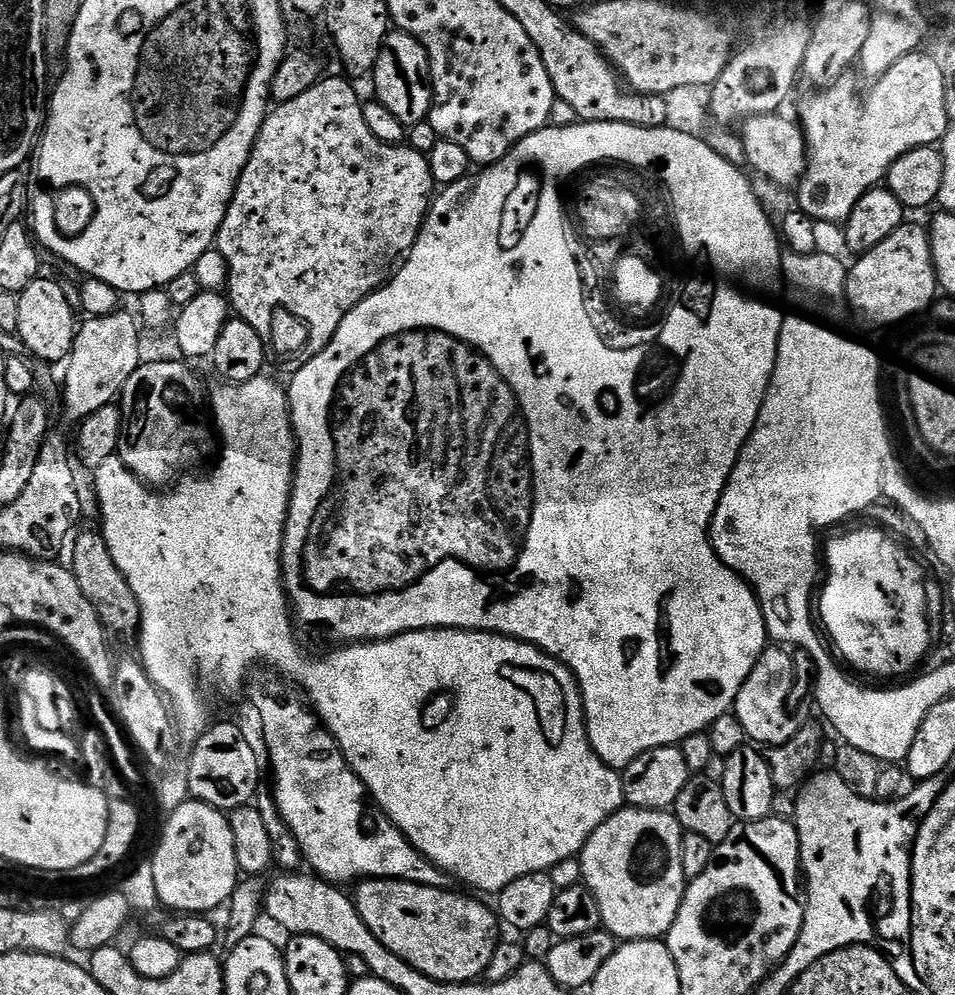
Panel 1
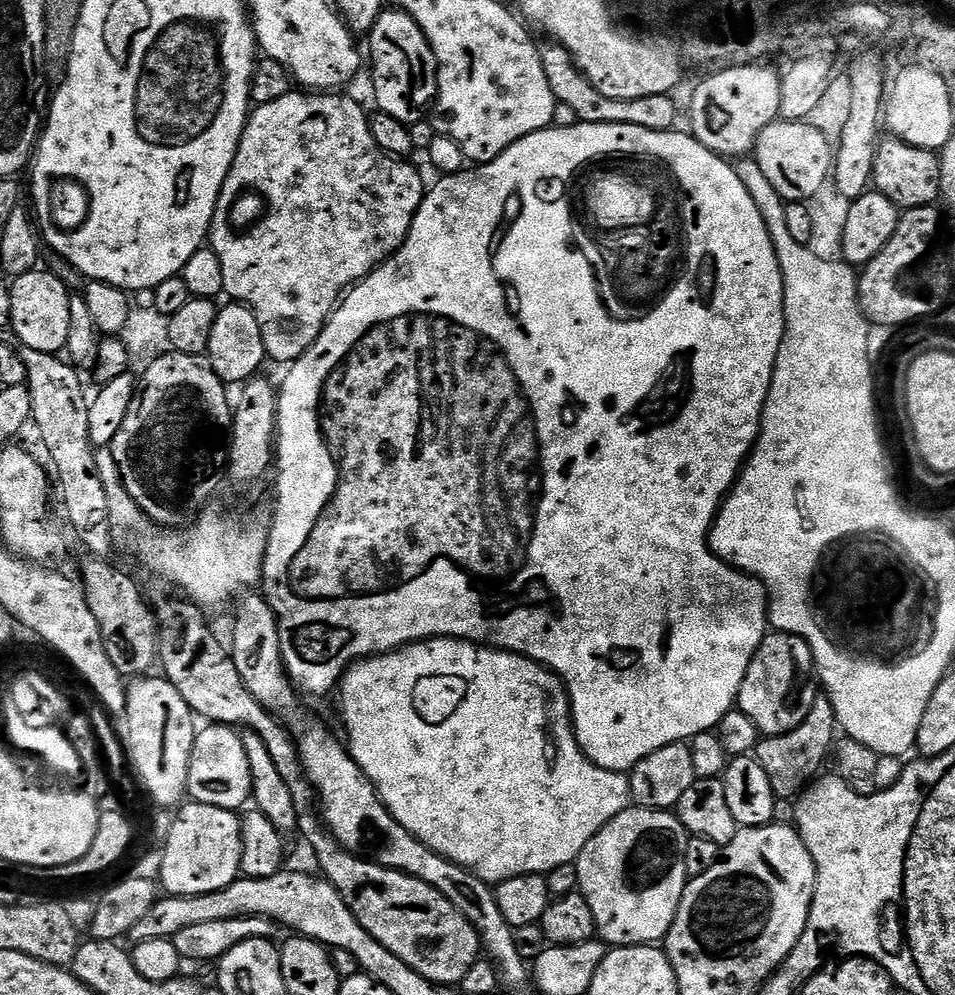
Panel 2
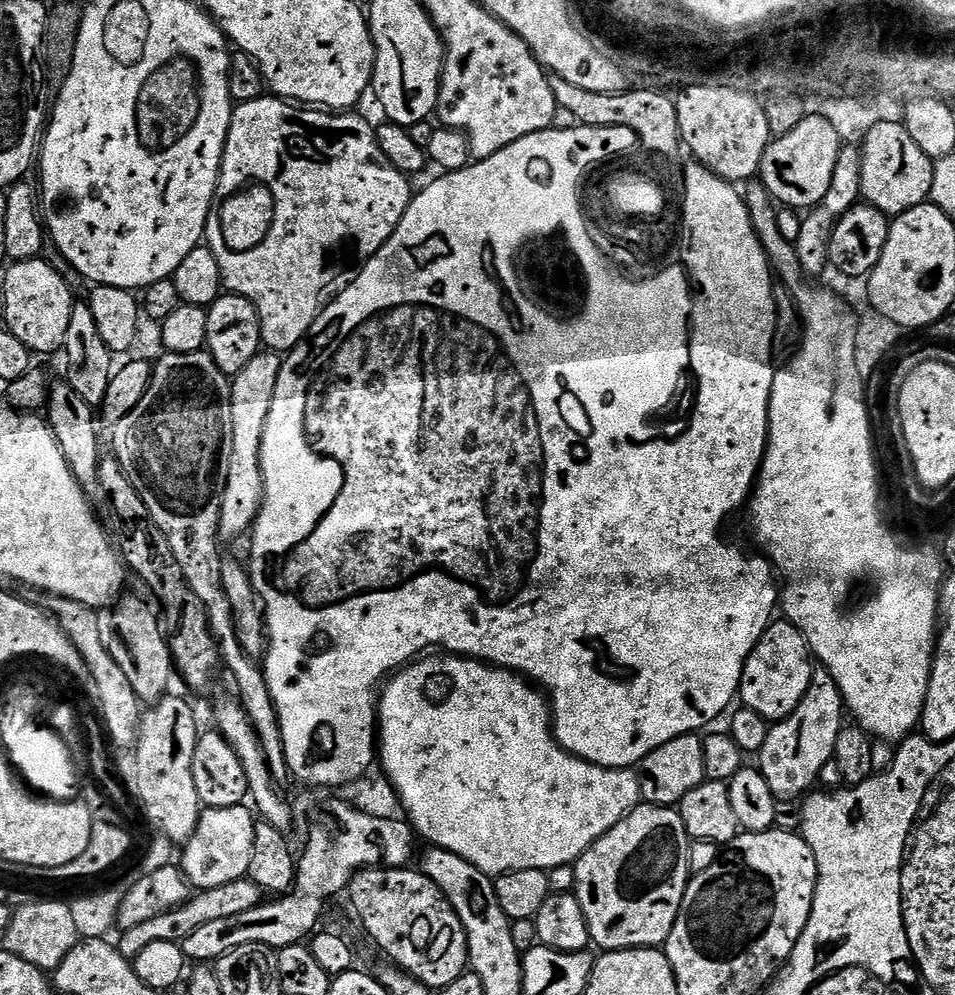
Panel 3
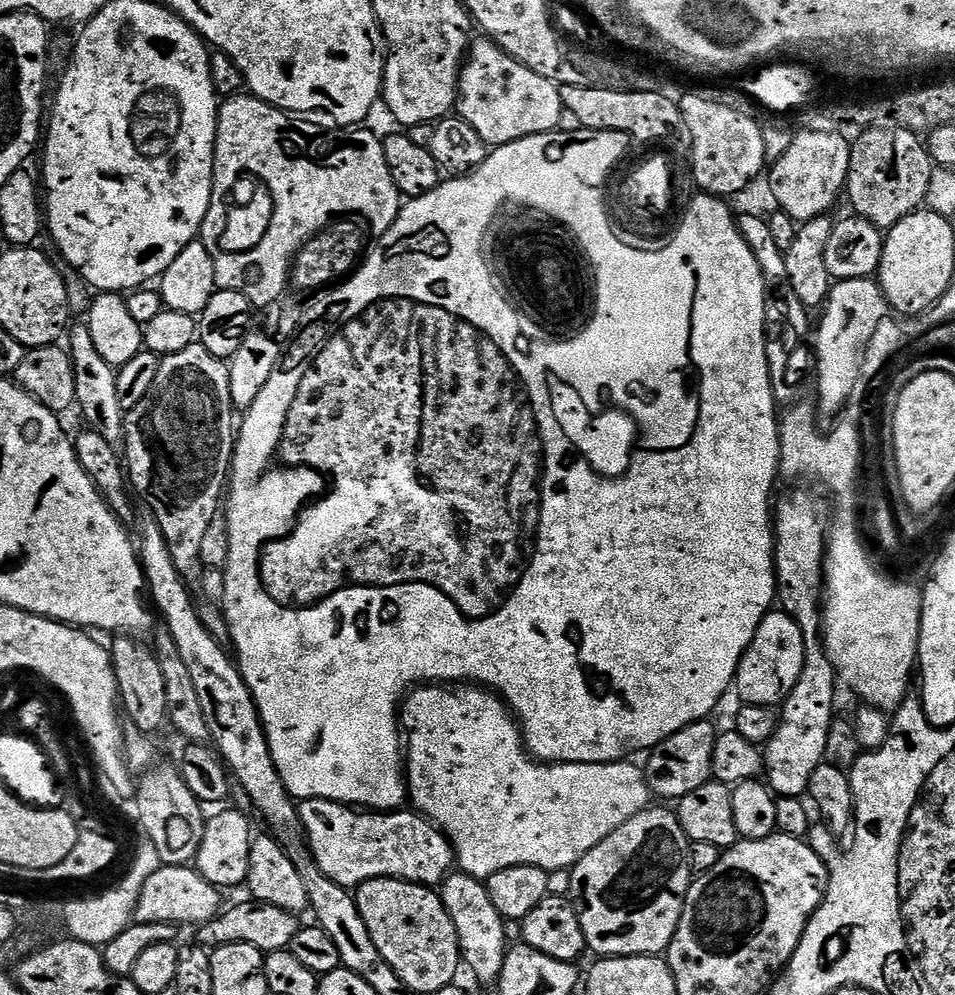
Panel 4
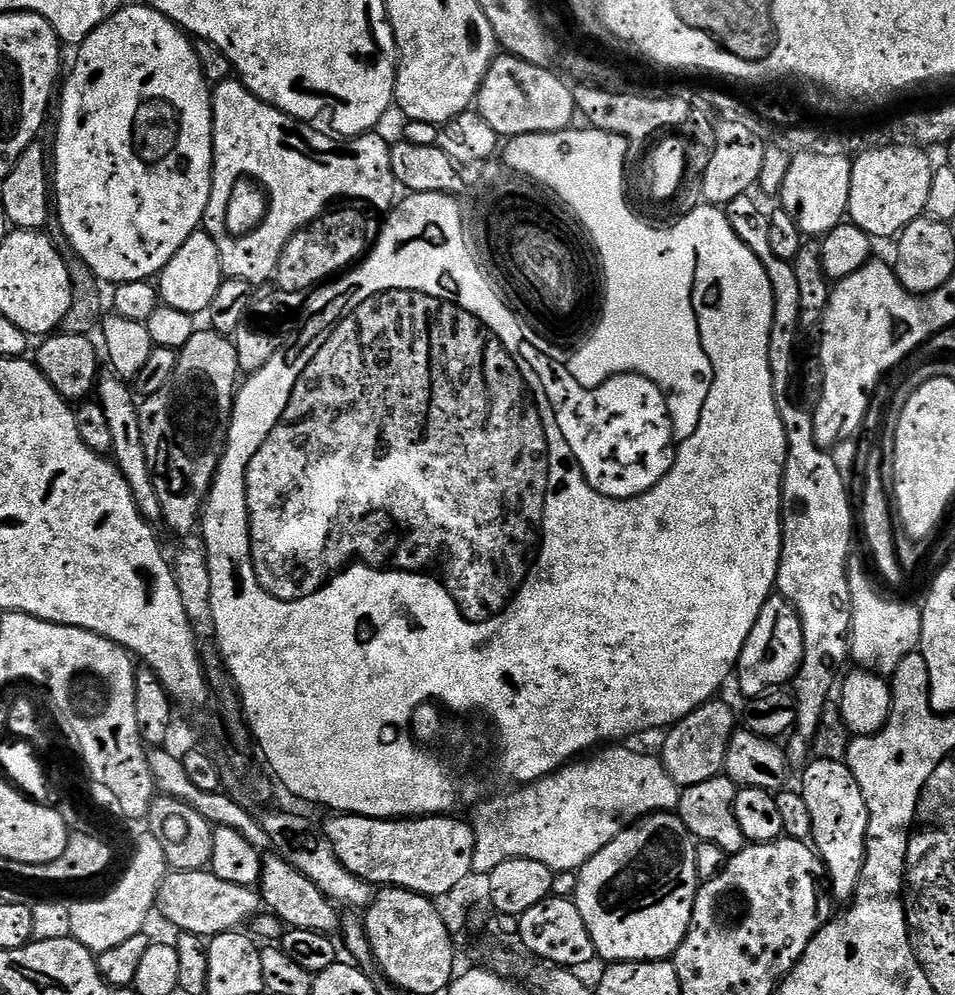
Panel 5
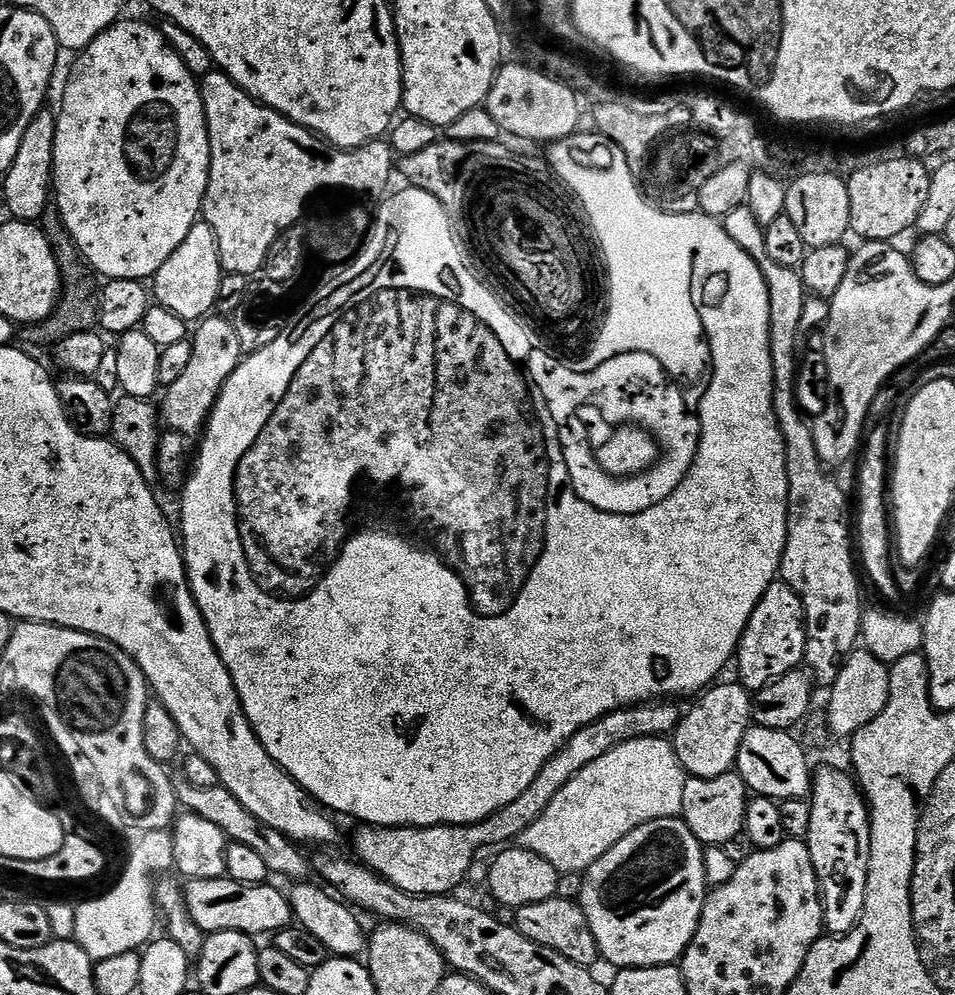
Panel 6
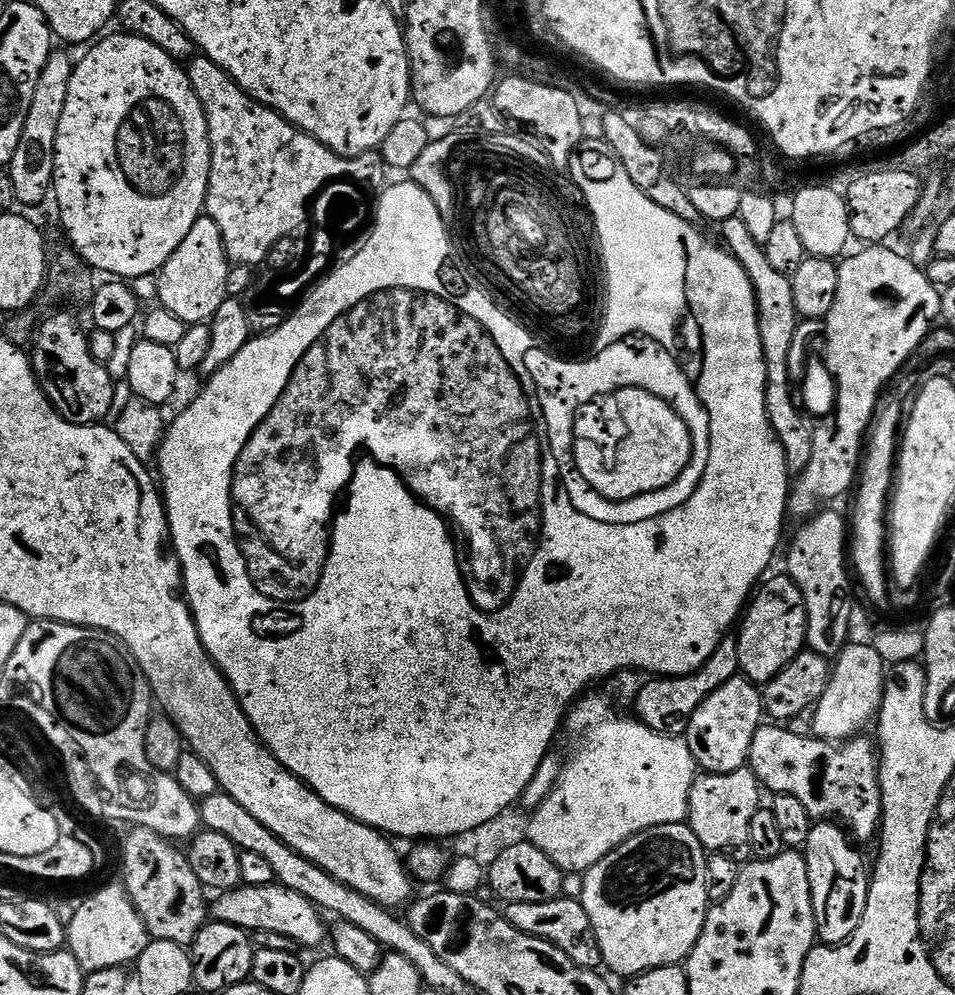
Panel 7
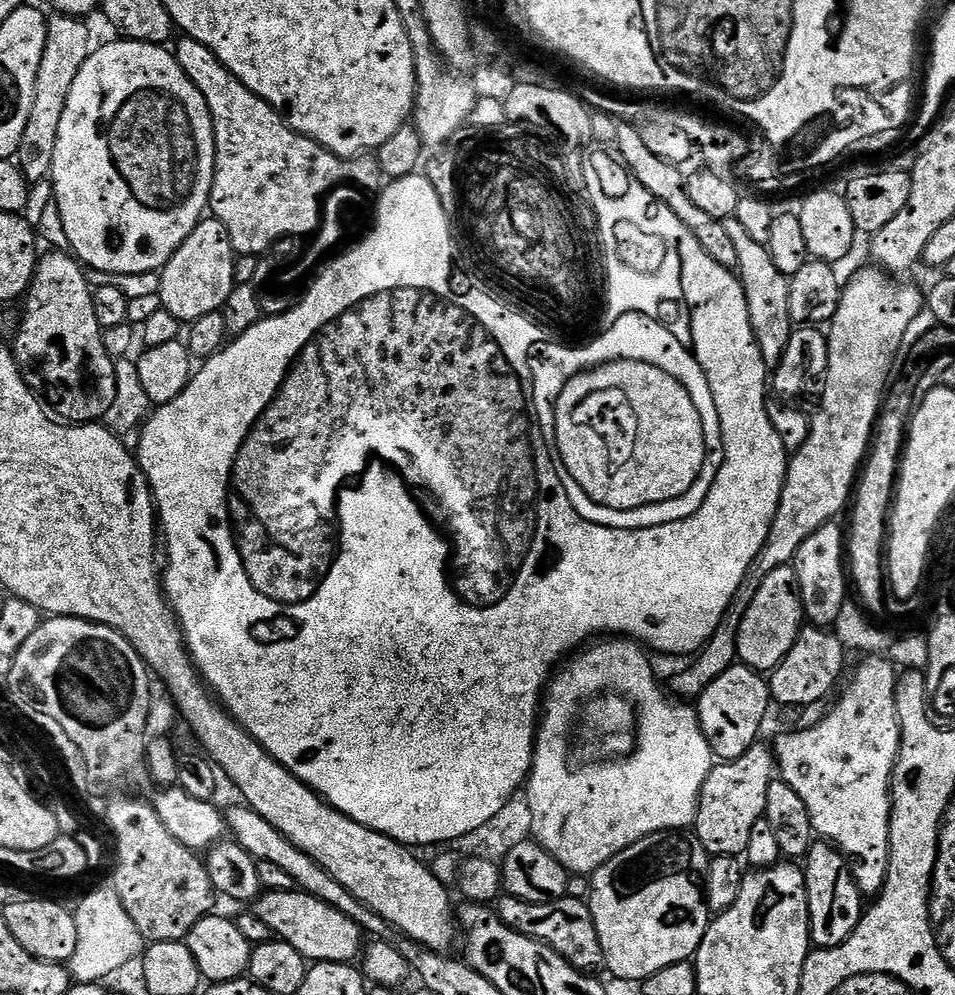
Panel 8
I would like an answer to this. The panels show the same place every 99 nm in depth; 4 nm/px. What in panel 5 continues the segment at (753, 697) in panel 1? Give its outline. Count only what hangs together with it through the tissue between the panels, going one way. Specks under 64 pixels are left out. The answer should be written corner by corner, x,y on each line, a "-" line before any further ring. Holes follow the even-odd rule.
773,594
762,606
762,614
758,614
758,622
754,622
754,630
750,630
750,638
746,638
746,646
742,646
742,654
736,663
734,680
740,683
740,692
744,698
762,696
765,692
779,689
795,677
802,662
804,653
804,635
800,625
800,616
794,606
779,594

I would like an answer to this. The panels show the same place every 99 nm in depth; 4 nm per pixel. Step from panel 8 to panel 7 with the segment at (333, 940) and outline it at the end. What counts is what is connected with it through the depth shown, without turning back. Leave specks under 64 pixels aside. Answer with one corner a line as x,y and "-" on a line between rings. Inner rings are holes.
280,883
267,884
266,886
250,886
244,884
229,892
221,892
215,897
210,912
219,923
229,924
243,928
249,934
269,932
280,934
293,941
301,948
316,948
326,940
325,917
316,905
311,904
302,894
294,894

